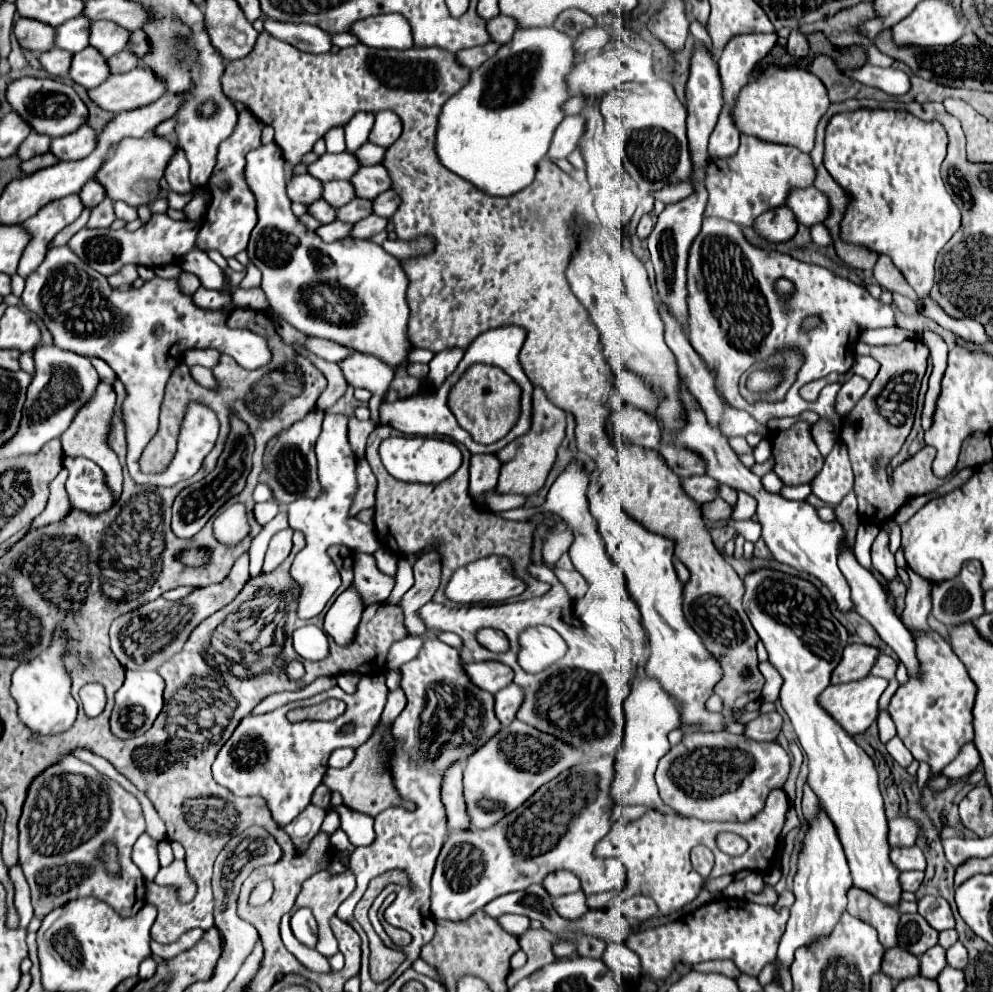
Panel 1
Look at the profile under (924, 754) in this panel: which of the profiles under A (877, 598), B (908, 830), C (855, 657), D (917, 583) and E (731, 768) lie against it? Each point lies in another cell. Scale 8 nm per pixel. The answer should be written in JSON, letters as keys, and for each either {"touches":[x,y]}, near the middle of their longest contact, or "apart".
{"A":{"touches":[917,658]},"B":"apart","C":"apart","D":{"touches":[923,633]},"E":"apart"}

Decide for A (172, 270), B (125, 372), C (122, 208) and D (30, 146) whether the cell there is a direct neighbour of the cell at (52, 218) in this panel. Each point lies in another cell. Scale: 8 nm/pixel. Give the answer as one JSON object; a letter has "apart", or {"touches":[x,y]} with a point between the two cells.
{"A":"apart","B":{"touches":[39,264]},"C":"apart","D":"apart"}

